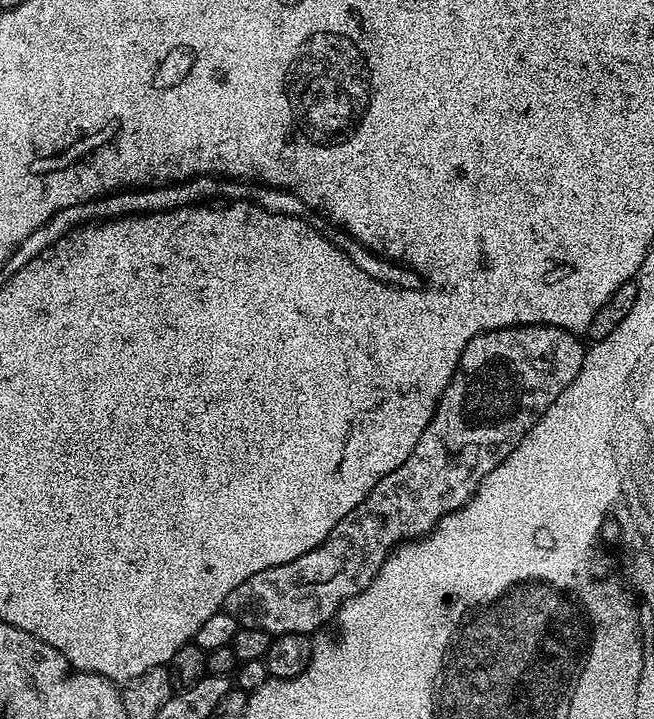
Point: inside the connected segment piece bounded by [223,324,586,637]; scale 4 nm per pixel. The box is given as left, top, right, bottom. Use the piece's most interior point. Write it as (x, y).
(506, 379)

